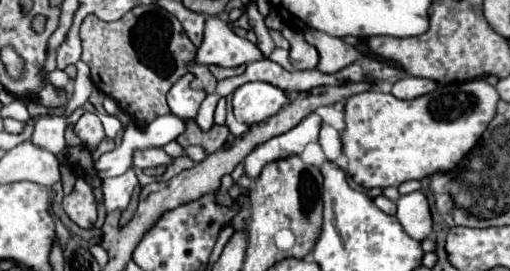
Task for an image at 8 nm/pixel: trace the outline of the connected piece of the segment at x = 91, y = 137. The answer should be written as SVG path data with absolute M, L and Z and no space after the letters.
M84 112L80 116L80 120L74 124L74 132L82 140L82 144L88 146L88 148L98 146L104 140L104 136L106 136L96 112Z

